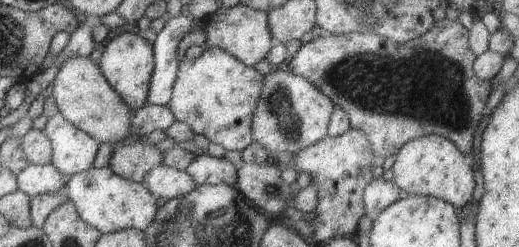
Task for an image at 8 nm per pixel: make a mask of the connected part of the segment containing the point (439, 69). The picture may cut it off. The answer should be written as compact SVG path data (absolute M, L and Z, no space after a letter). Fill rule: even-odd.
M446 18L435 21L425 34L401 44L373 33L321 33L309 42L300 44L284 67L308 80L334 106L346 112L350 128L366 136L375 156L387 158L396 155L402 144L423 135L444 136L465 155L476 144L476 128L491 90L490 80L479 80L473 72L476 56L469 48L468 39L468 31L459 21Z

